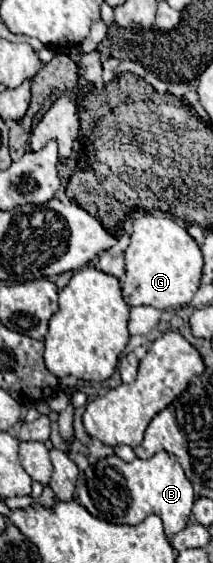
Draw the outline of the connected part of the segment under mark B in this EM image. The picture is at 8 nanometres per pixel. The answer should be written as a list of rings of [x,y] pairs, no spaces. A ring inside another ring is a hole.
[[[160,451],[150,459],[136,459],[132,463],[126,463],[116,455],[98,459],[96,465],[84,471],[84,483],[80,485],[76,499],[92,515],[120,525],[138,525],[154,513],[162,519],[164,533],[172,537],[188,525],[194,493],[192,483],[186,479],[178,459],[166,451]]]

